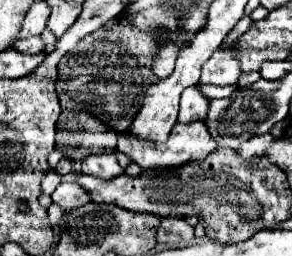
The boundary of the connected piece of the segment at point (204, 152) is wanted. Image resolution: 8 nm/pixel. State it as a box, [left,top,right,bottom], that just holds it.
[118,120,216,168]

